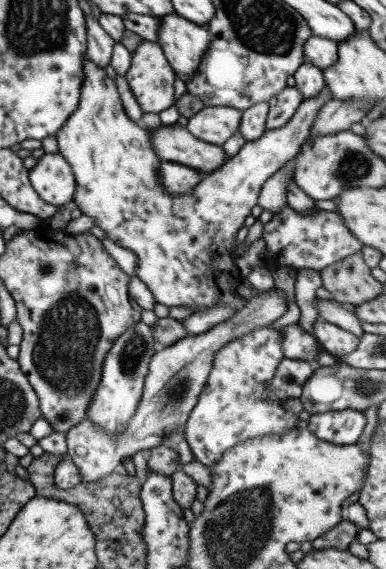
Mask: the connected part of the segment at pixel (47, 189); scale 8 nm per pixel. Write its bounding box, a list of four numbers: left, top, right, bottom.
[29,153,76,206]

